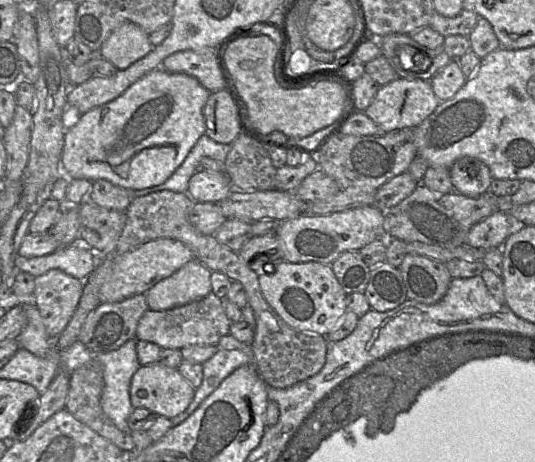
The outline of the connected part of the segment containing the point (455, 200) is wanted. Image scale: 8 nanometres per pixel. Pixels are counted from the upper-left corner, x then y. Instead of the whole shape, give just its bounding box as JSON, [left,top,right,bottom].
[383,184,500,248]

